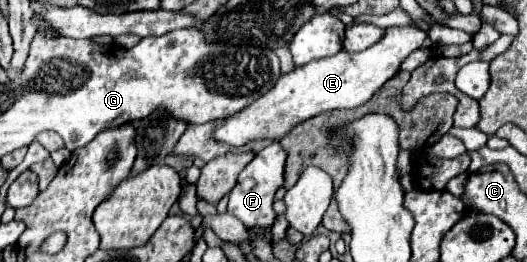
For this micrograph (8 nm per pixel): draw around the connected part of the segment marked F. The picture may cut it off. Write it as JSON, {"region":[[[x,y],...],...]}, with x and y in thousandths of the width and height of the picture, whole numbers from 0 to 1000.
{"region":[[[518,542],[507,561],[499,565],[472,626],[469,641],[461,641],[461,656],[454,664],[454,687],[446,702],[446,718],[435,740],[435,786],[431,809],[450,824],[465,870],[510,870],[518,863],[526,817],[518,802],[518,756],[522,733],[537,710],[537,641],[541,641],[541,573]]]}

